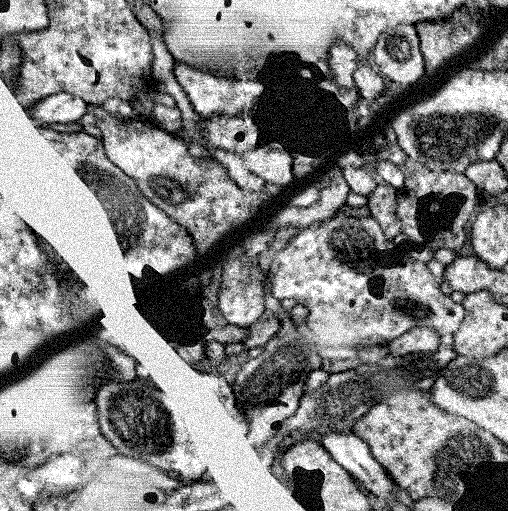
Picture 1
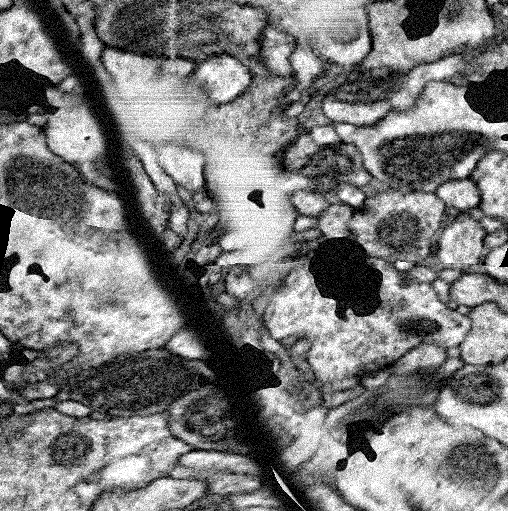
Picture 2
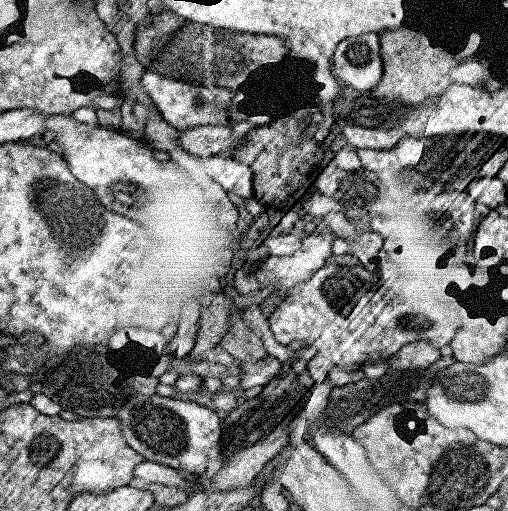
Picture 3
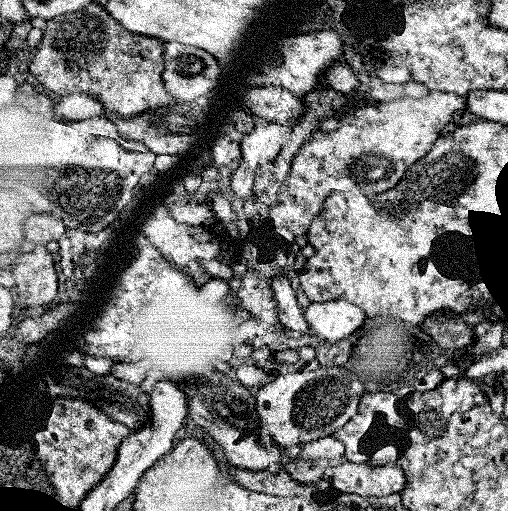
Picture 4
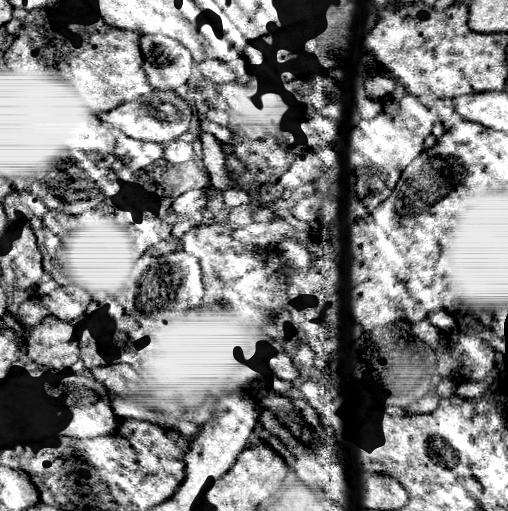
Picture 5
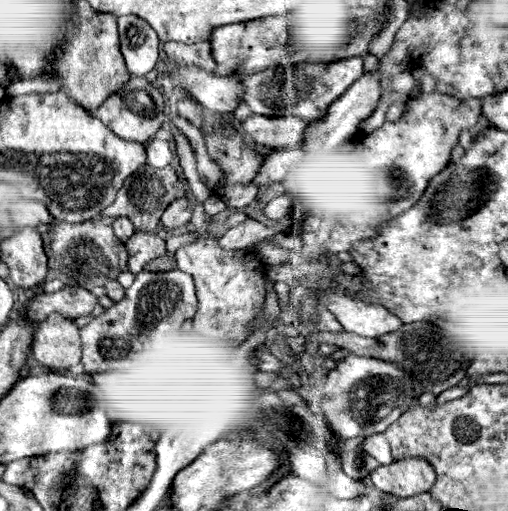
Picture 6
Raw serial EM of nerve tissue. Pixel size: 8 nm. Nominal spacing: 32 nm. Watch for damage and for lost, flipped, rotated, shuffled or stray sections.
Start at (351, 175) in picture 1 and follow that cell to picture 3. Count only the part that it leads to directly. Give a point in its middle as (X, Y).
(337, 222)

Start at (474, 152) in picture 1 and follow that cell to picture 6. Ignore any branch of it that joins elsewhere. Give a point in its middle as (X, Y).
(71, 164)

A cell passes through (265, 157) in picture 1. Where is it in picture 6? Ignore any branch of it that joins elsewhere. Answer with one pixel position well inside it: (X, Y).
(274, 168)

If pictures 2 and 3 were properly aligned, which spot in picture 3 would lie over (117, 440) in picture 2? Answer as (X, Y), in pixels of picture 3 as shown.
(84, 443)

